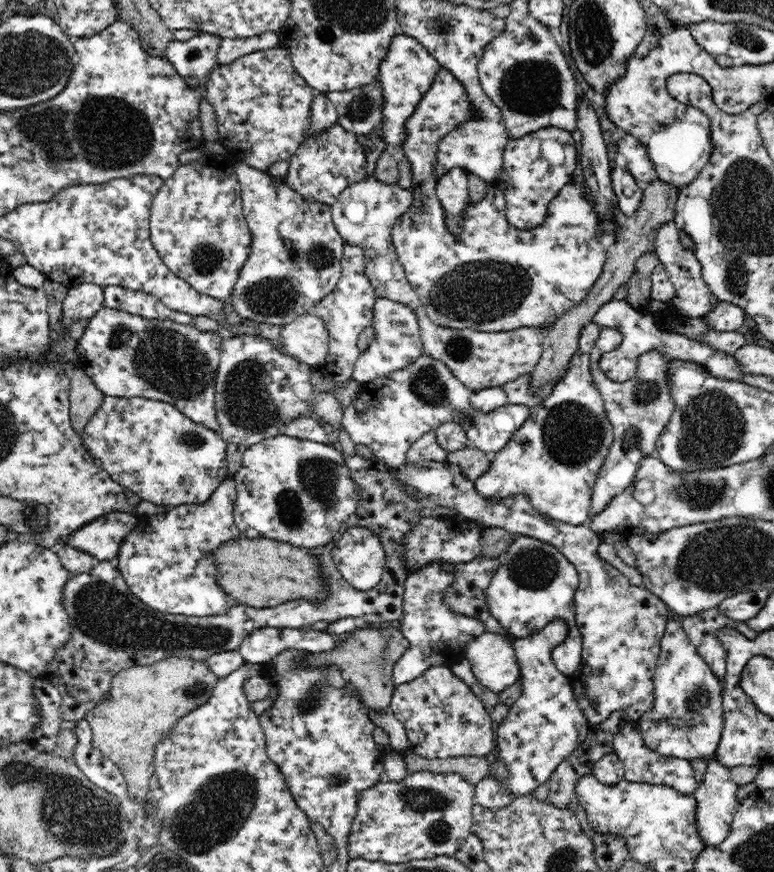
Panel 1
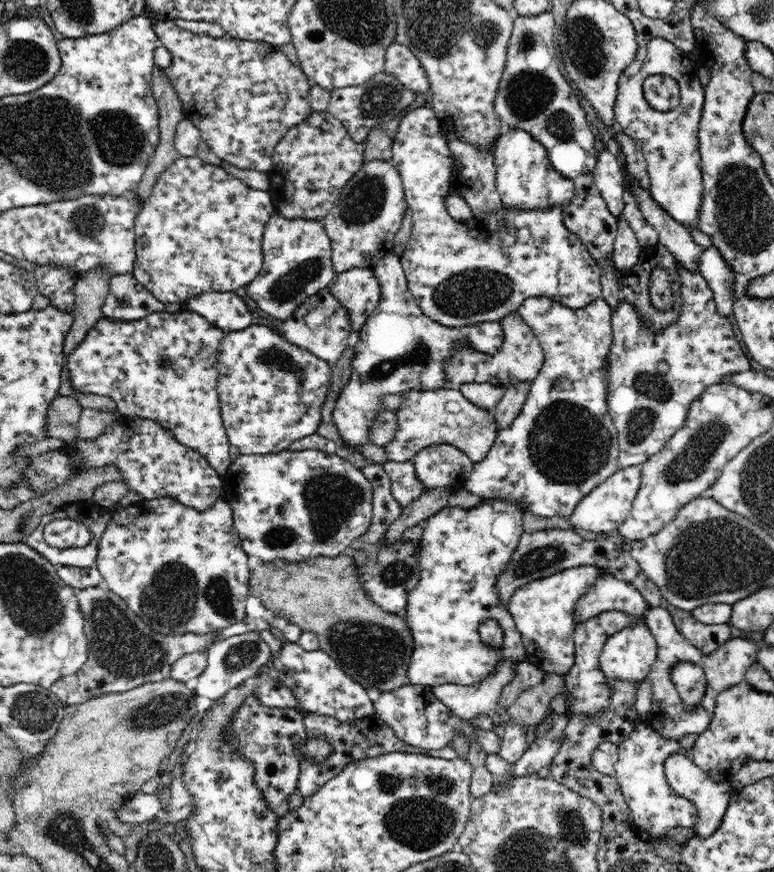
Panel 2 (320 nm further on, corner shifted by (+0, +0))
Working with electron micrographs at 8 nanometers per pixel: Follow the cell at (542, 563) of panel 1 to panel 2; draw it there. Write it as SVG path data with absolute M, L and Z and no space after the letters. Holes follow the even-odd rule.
M596 567L566 568L548 578L532 580L516 589L508 600L507 609L526 646L527 662L540 670L565 675L576 660L573 630L574 608L586 592L598 580L601 572Z

